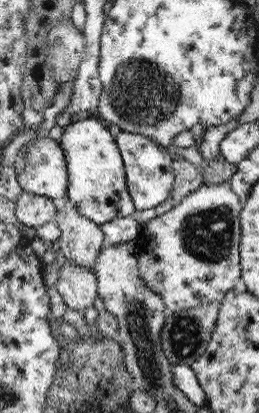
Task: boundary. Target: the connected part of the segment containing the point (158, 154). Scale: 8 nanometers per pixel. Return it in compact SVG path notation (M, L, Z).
M126 131L121 132L117 141L126 162L128 182L138 211L151 210L169 200L176 185L177 162L168 148L143 134Z

